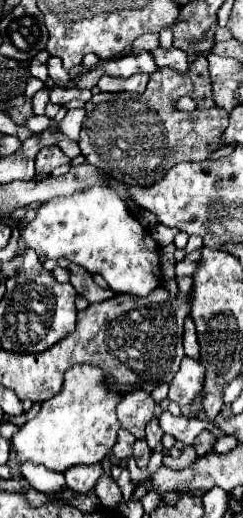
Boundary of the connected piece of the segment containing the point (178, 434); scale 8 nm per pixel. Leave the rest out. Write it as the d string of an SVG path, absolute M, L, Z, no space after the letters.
M163 411L161 417L159 417L159 425L165 433L173 435L177 441L181 441L183 445L191 445L193 439L201 433L201 431L207 429L216 435L217 438L223 437L223 433L219 431L219 428L215 427L212 423L202 421L199 419L189 419L189 417L175 417L171 415L169 411Z

